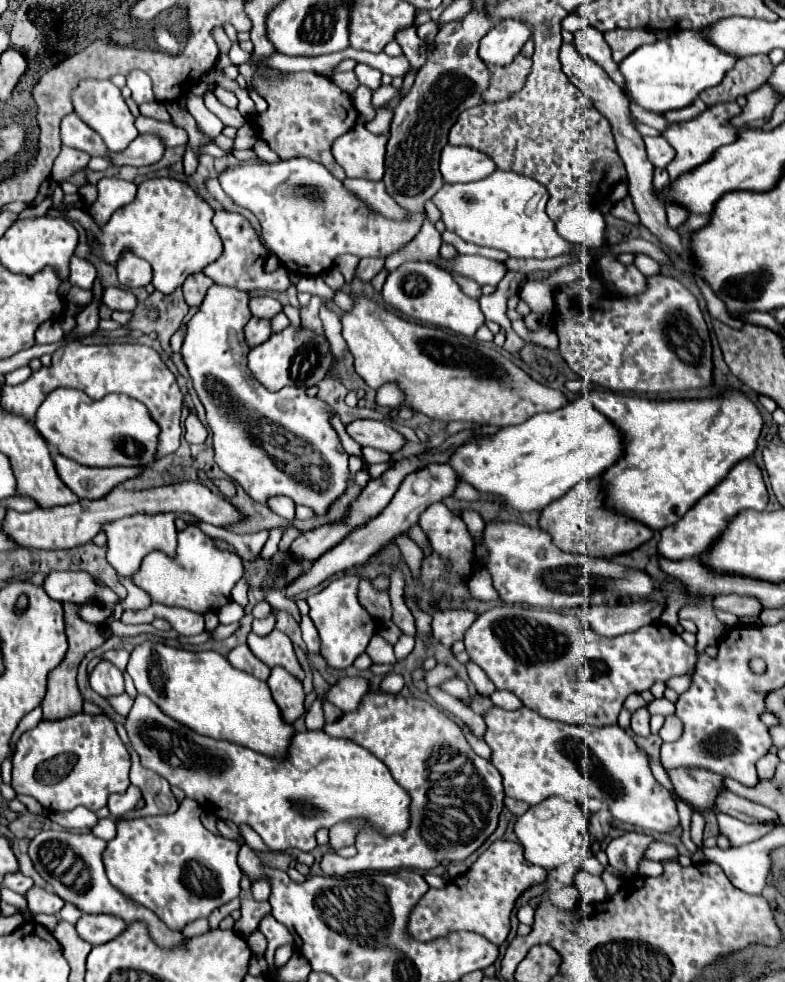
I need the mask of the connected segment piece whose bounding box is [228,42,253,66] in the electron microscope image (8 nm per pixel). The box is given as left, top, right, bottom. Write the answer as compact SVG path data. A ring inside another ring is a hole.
M235 42L228 55L233 64L240 66L240 64L249 64L249 60L253 57L253 52L244 51L240 48L239 44Z

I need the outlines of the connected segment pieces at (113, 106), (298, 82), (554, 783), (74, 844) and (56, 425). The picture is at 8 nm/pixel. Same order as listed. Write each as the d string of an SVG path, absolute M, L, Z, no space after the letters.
M82 80L80 86L72 94L74 100L74 112L94 130L102 136L104 144L112 152L120 152L128 148L128 144L138 136L138 130L134 126L134 116L128 110L120 90L110 80Z
M292 72L288 74L286 78L280 78L280 76L270 76L270 78L256 78L256 86L258 86L258 92L260 96L268 102L268 110L264 114L258 114L252 124L258 130L260 138L264 142L268 142L268 146L275 153L279 155L281 160L290 160L290 158L296 158L296 156L302 156L314 160L314 162L320 162L326 170L330 170L338 180L344 180L346 174L340 166L336 166L334 158L332 158L332 142L342 136L344 132L348 132L354 124L356 124L356 118L358 118L358 112L352 104L352 98L342 92L338 86L334 86L328 78L320 76L320 74L314 74L314 72Z
M492 706L488 712L484 712L484 722L486 722L484 740L492 750L490 762L502 774L506 796L524 800L528 804L540 804L550 796L560 796L566 800L580 802L580 792L596 790L608 796L608 808L612 816L620 822L628 822L660 834L672 832L680 824L676 802L672 800L670 792L652 776L648 760L638 750L632 736L628 736L628 732L622 730L618 724L602 726L602 728L588 726L588 724L568 726L564 722L542 718L534 710L528 710L524 706L520 710L510 710L510 712L498 706Z
M40 832L28 848L28 856L34 862L36 870L40 872L40 876L54 888L54 892L66 900L76 904L82 912L88 914L112 914L112 916L120 916L124 922L136 922L142 920L148 924L148 930L152 934L152 938L164 946L164 948L174 948L178 942L184 942L184 936L180 932L172 932L152 910L132 902L130 898L126 898L124 894L120 894L106 878L104 866L102 866L102 850L104 850L106 842L92 836L92 834L72 834L72 832Z
M54 390L46 396L46 400L40 404L34 426L40 432L40 436L54 446L62 456L82 464L82 466L142 466L152 464L156 458L158 448L158 424L148 414L146 406L140 404L134 398L128 398L126 394L108 394L102 400L88 398L82 390Z

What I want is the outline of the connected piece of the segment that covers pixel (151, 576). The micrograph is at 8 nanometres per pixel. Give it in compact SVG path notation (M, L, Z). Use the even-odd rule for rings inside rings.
M186 526L182 532L178 532L176 558L168 558L162 552L152 552L144 558L140 572L136 572L132 580L152 596L152 602L204 614L208 610L218 610L222 604L230 602L232 588L240 578L242 564L236 554L216 550L210 536L206 536L196 526Z

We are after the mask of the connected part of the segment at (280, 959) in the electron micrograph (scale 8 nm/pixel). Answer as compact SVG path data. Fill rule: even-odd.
M284 944L284 946L280 946L280 948L276 950L276 956L274 956L276 966L284 966L284 964L290 960L292 954L294 954L294 946L292 946L292 944Z

